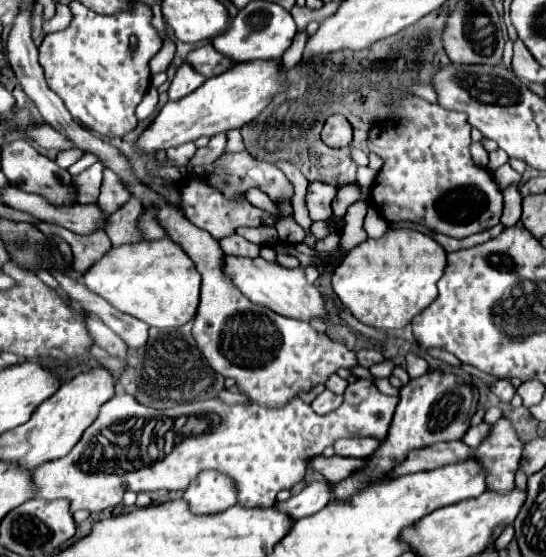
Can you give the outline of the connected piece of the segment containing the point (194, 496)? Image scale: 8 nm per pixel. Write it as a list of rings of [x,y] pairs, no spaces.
[[[200,472],[200,476],[184,490],[184,500],[192,512],[224,512],[224,508],[236,504],[234,482],[218,472]]]

